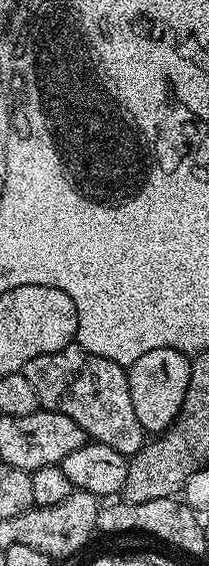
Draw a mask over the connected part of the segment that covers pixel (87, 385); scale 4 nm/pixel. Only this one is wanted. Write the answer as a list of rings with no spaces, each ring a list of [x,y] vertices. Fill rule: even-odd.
[[[65,345],[57,353],[33,357],[21,373],[33,385],[40,408],[77,421],[88,440],[109,445],[109,449],[117,449],[117,453],[128,457],[143,448],[145,432],[141,421],[137,421],[133,397],[129,397],[127,373],[121,365],[97,357],[81,346]]]

